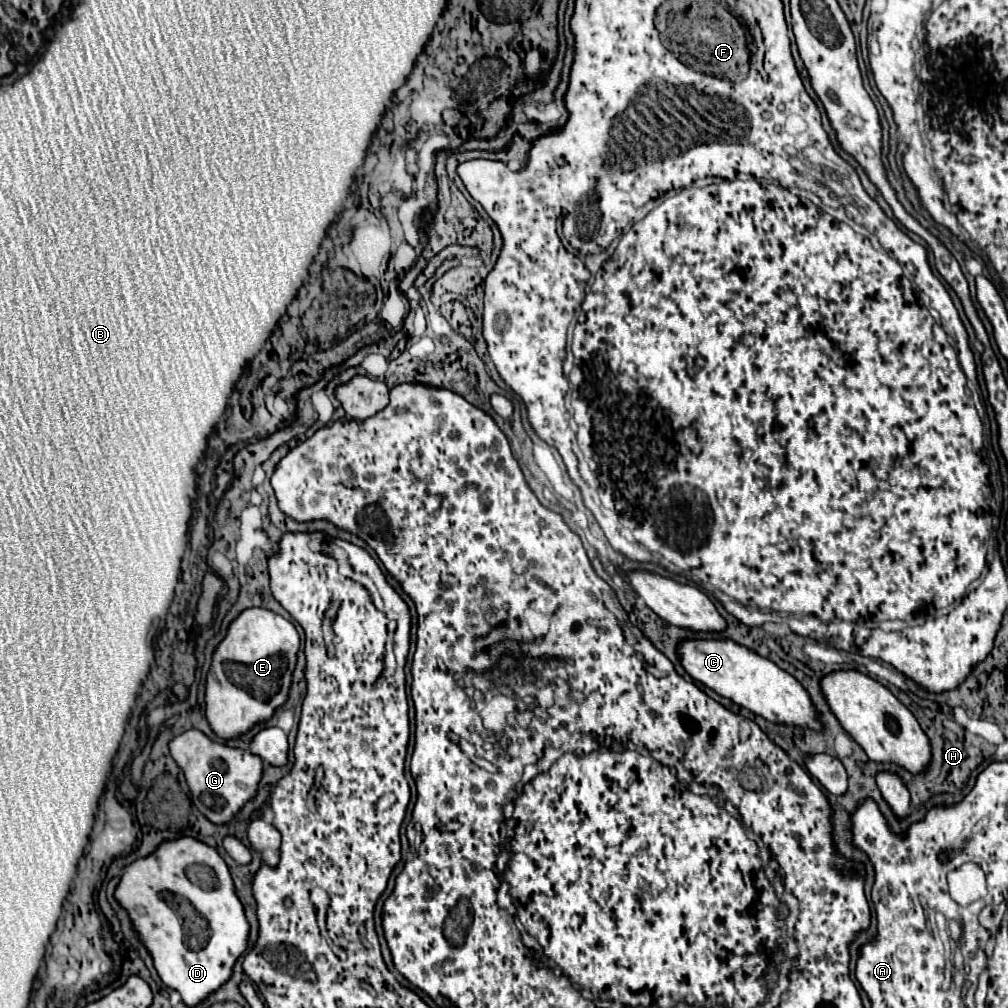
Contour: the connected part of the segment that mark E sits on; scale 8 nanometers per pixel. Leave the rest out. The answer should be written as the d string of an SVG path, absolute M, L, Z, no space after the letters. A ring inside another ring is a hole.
M245 609L231 623L227 637L213 655L205 689L205 715L217 737L223 741L239 739L255 725L269 721L287 703L299 647L301 639L295 625L269 609Z

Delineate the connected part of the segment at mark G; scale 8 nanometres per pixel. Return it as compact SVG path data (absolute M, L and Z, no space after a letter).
M189 729L177 735L169 743L169 749L177 765L185 771L193 805L211 823L215 825L231 823L237 817L237 813L243 809L243 805L257 795L257 785L263 773L263 761L257 755L249 751L241 751L237 747L215 743L197 729Z

